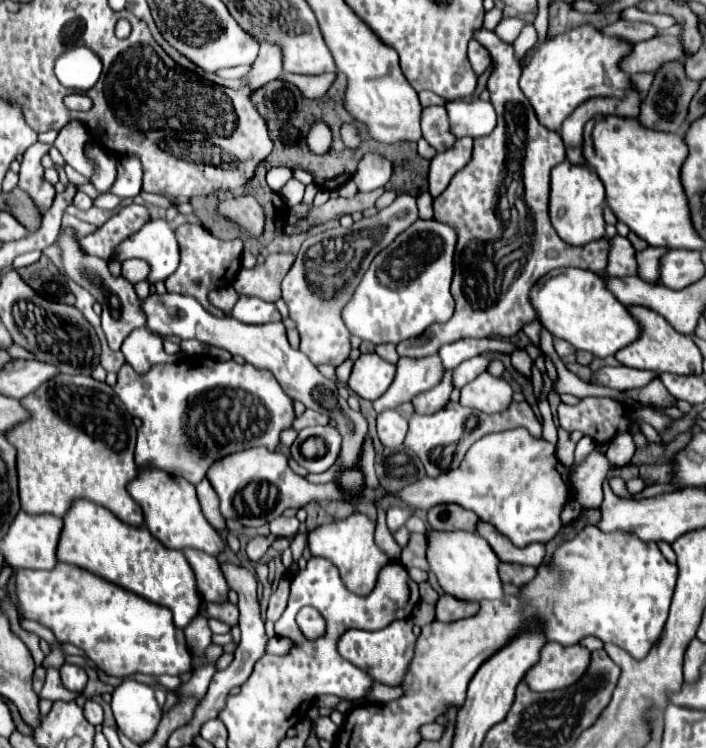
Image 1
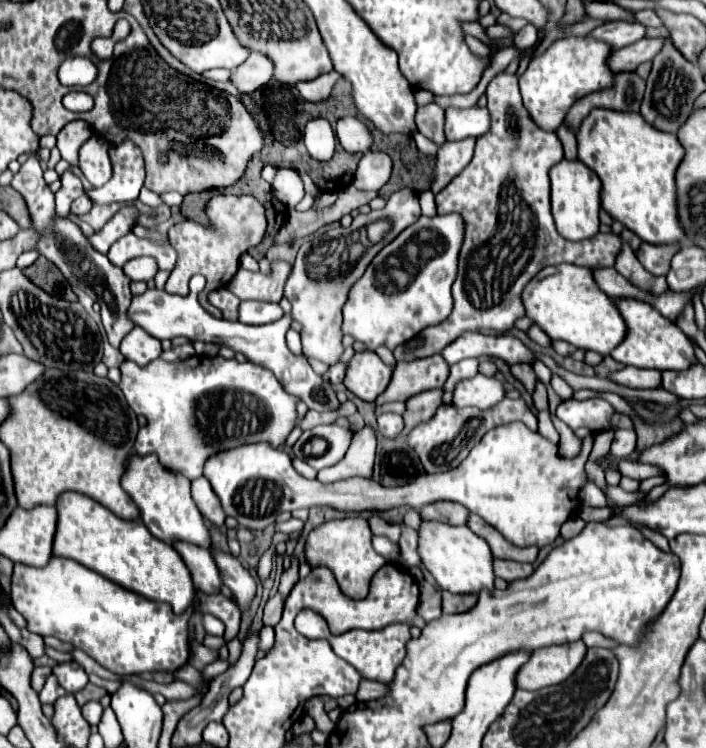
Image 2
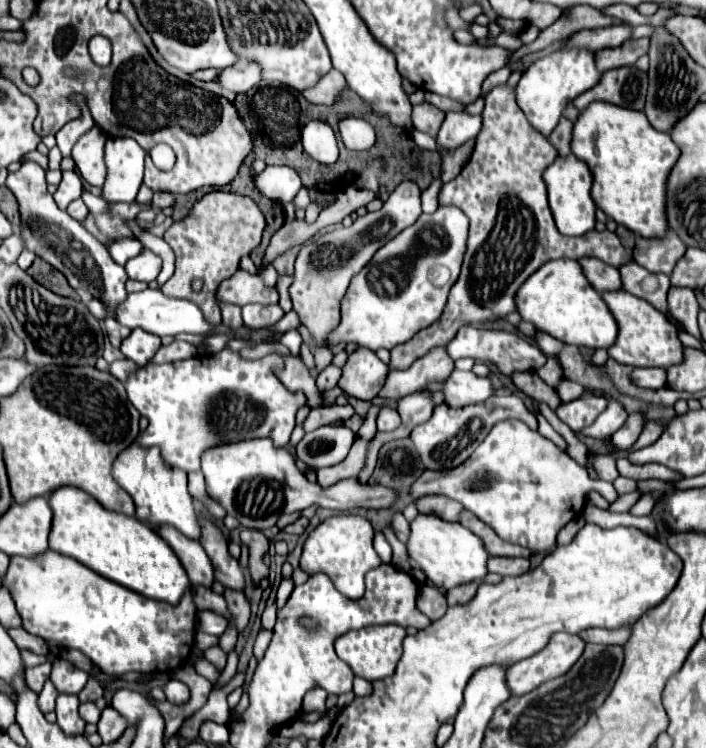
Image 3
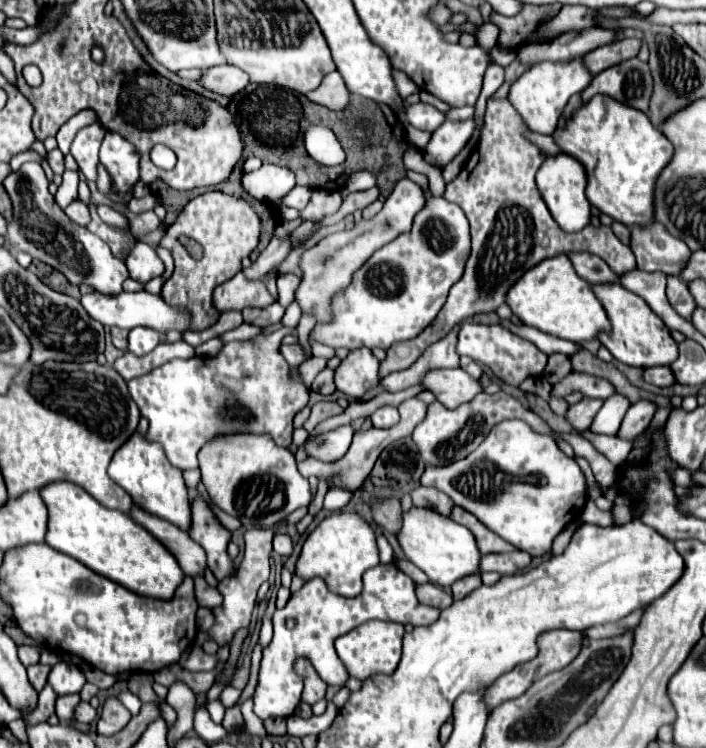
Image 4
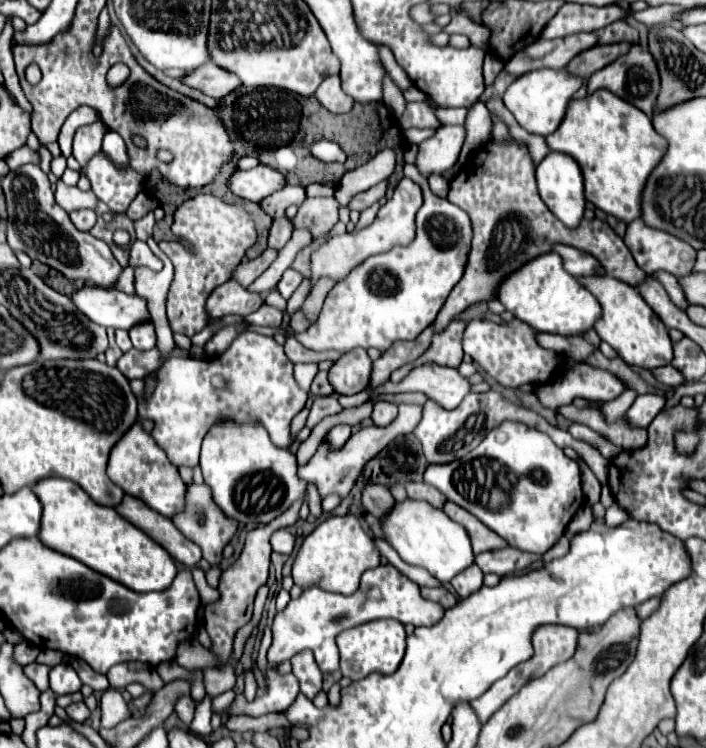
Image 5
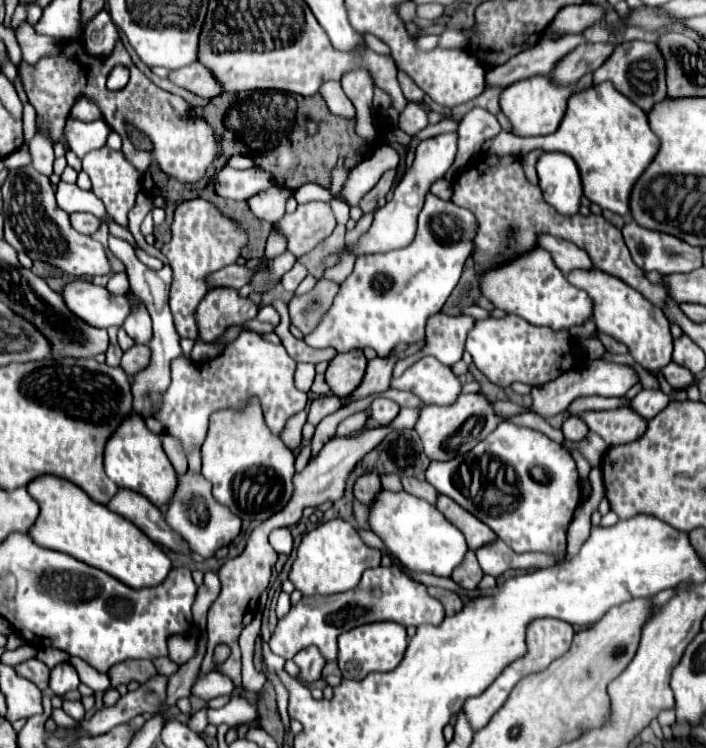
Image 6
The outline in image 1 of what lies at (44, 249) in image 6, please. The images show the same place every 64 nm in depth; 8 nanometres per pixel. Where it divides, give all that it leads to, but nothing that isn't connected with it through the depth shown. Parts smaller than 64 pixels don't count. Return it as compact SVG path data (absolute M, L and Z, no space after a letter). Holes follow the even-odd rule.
M36 142L32 148L26 150L22 158L22 168L18 172L18 188L24 190L36 204L38 212L44 216L46 210L52 206L54 200L54 186L44 180L44 168L40 164L42 156L50 150L48 144ZM66 228L62 232L62 236L58 236L56 244L60 246L60 256L62 256L62 266L64 266L64 274L74 280L76 284L80 284L82 288L86 288L102 306L102 328L106 332L108 338L108 346L112 350L120 350L124 338L134 330L144 326L144 314L140 312L140 298L134 292L134 286L124 280L124 276L112 276L108 270L108 262L104 258L98 256L88 256L86 252L82 252L76 232L72 228Z

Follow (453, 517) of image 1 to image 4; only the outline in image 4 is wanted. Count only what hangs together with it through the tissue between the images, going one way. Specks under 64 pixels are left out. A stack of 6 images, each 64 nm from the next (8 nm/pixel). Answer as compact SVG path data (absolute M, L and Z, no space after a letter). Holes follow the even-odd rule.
M416 486L412 492L412 502L414 506L422 506L422 508L432 508L444 516L450 516L452 510L452 500L448 500L448 496L436 488L426 488L426 486Z

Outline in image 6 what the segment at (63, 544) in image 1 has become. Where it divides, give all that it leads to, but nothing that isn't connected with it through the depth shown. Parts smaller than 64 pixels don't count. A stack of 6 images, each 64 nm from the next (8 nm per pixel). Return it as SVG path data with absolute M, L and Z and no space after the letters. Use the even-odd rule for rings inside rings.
M40 474L26 486L26 490L40 506L40 514L28 530L28 536L38 546L70 554L132 588L160 584L168 576L172 564L162 548L130 520L108 510L104 504L90 500L82 488L76 488L76 484L52 474Z

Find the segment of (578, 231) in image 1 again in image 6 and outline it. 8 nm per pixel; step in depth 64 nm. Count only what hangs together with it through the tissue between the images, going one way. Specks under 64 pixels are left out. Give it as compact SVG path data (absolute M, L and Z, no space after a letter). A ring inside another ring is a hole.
M544 152L536 162L536 170L544 200L560 214L576 214L582 198L582 182L574 160L564 152Z

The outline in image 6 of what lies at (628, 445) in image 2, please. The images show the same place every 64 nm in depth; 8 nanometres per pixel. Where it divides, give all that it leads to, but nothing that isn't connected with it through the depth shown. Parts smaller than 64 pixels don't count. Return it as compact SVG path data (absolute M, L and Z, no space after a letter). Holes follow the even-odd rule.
M642 390L632 398L632 410L636 410L642 418L650 420L660 410L664 410L670 402L670 396L666 396L662 390Z

